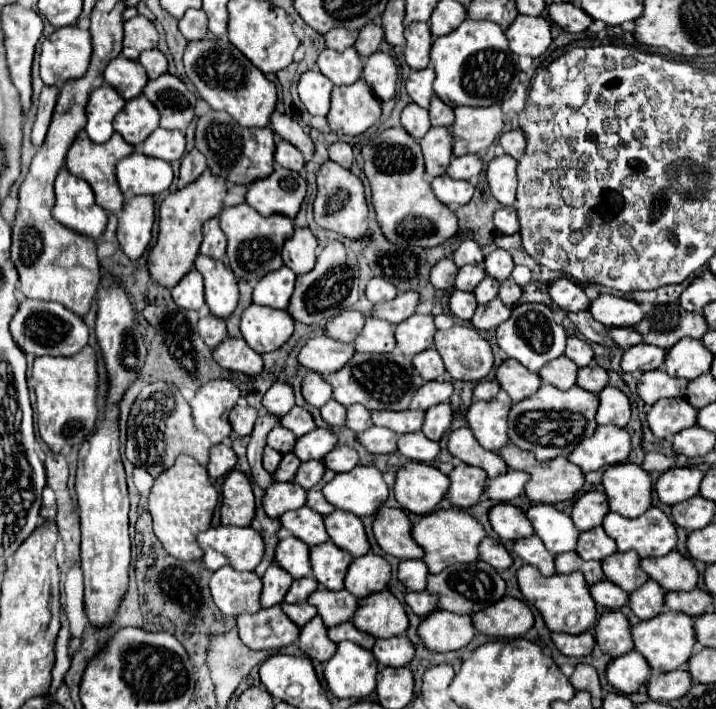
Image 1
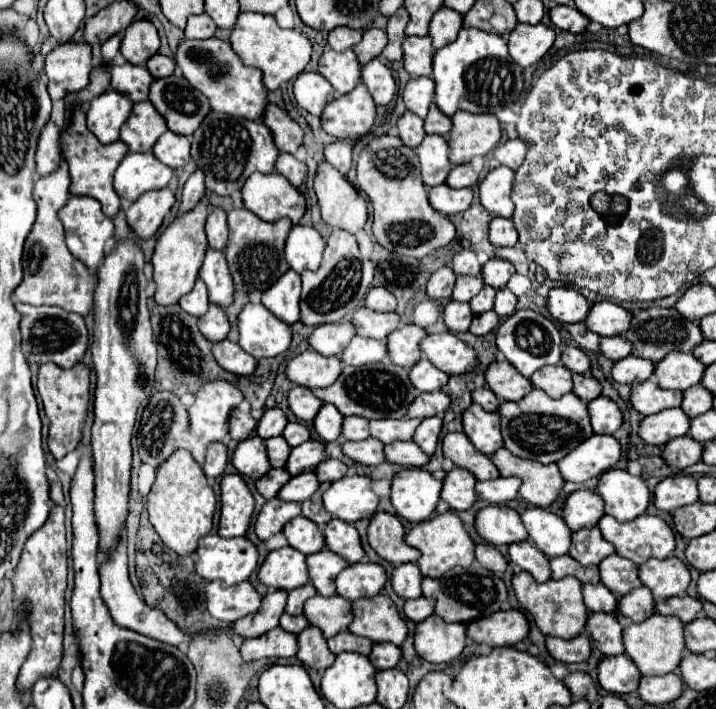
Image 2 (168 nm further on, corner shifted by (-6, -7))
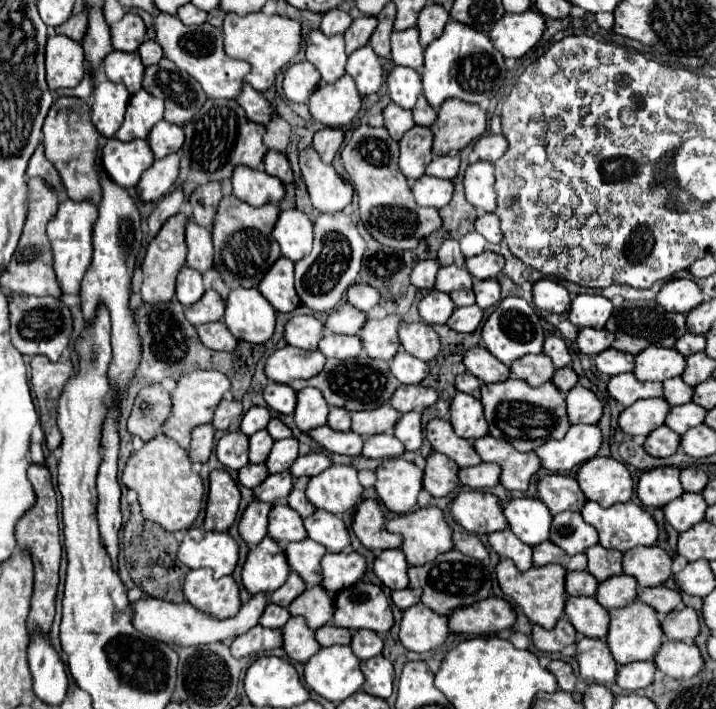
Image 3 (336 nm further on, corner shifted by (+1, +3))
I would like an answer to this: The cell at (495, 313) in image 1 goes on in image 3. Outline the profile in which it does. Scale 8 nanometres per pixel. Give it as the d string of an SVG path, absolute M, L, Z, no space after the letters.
M472 304L472 306L456 308L446 324L448 324L452 330L456 330L456 332L470 334L470 332L474 332L474 330L478 328L480 320L482 320L482 308L478 308L476 304Z

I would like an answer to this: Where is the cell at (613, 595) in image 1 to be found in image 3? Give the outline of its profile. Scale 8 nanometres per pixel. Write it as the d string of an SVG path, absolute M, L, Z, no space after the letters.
M566 572L566 590L570 596L594 596L598 588L598 580L590 576L590 572Z

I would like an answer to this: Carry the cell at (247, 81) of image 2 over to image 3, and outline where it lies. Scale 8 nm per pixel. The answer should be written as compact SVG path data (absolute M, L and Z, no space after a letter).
M158 12L154 16L154 30L156 42L162 46L164 56L170 58L178 68L186 70L192 78L196 78L208 94L208 98L234 98L240 94L240 86L244 76L250 72L250 64L226 56L222 48L220 28L214 28L208 22L200 26L186 26L176 16Z

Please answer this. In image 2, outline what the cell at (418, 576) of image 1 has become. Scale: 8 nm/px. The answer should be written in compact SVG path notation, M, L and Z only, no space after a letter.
M401 564L393 570L393 590L401 596L401 598L419 598L423 596L421 592L421 580L423 574L419 570L417 564Z

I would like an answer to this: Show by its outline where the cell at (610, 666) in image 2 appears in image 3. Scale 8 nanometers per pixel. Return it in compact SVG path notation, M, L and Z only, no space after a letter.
M582 638L576 642L576 662L580 676L590 682L606 684L616 680L616 662L610 656L608 644L600 638Z

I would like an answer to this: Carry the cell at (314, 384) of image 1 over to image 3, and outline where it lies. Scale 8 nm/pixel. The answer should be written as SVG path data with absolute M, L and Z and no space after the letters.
M270 382L262 392L268 408L280 412L280 414L292 414L296 404L296 392L288 384L276 384Z

